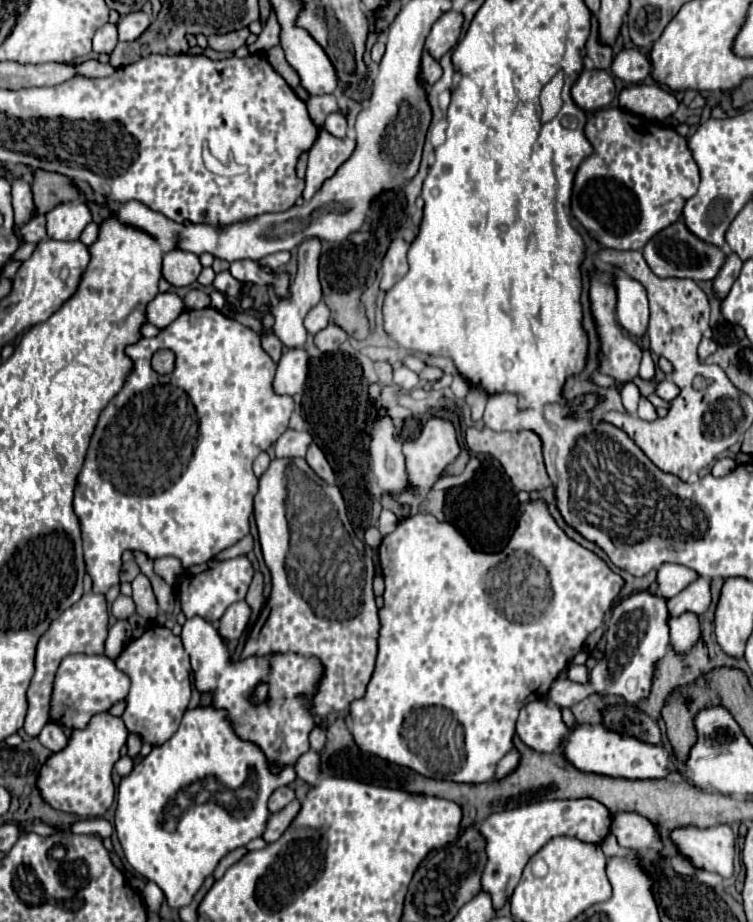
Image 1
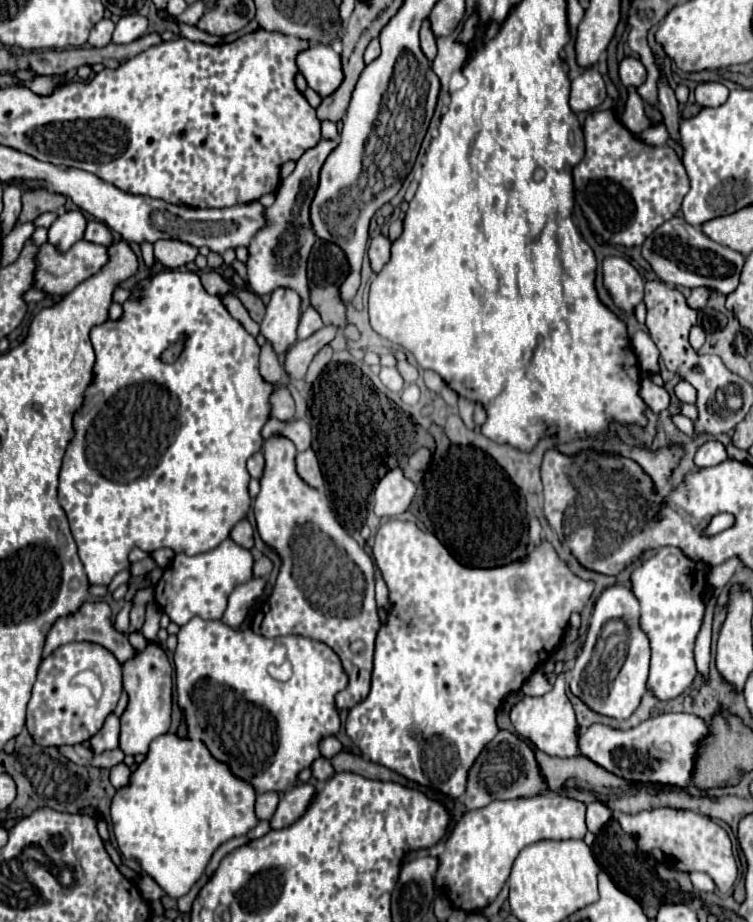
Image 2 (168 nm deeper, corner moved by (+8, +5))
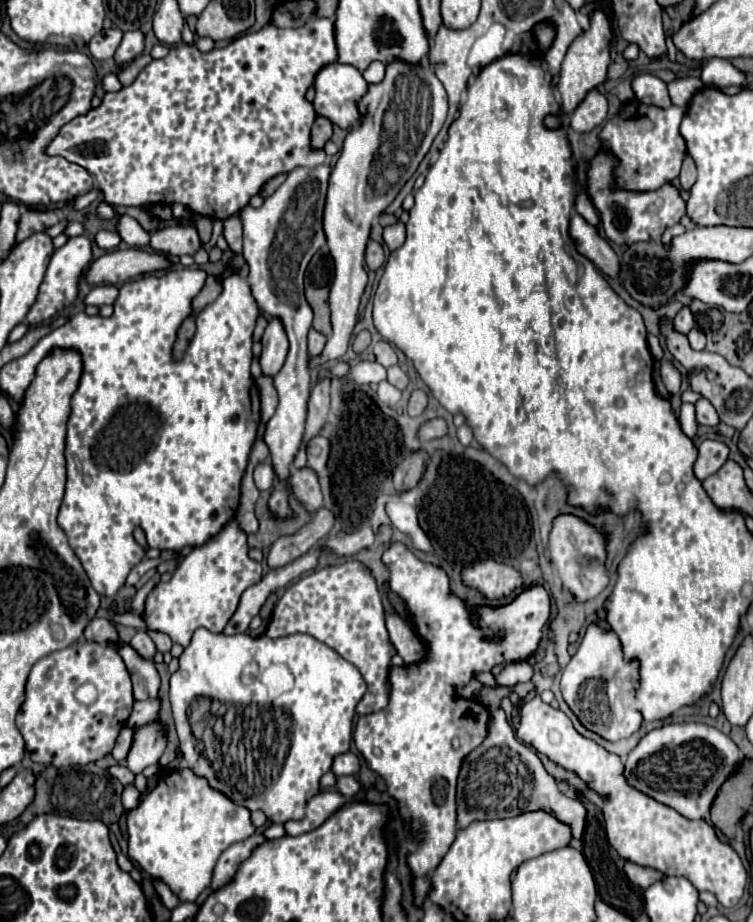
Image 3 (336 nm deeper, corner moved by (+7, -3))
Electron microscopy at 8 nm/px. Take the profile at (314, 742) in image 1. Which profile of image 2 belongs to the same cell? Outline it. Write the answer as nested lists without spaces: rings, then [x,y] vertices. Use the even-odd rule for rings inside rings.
[[[328,735],[328,737],[322,737],[322,739],[320,739],[320,755],[322,755],[322,757],[330,759],[330,757],[334,757],[338,751],[342,751],[342,745],[340,745],[340,741],[338,741],[336,737]]]

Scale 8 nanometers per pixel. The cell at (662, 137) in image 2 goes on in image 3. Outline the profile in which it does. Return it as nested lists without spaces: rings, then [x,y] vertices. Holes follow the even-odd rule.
[[[629,101],[619,109],[619,113],[603,125],[599,133],[601,151],[613,155],[617,165],[613,167],[611,191],[655,191],[679,177],[681,165],[687,157],[687,143],[679,133],[685,107],[653,107],[641,101]]]

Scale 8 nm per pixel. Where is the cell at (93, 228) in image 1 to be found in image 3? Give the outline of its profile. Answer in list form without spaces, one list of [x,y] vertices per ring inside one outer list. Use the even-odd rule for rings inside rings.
[[[99,231],[99,233],[95,235],[95,241],[97,241],[97,245],[99,245],[101,249],[111,251],[111,249],[115,249],[115,247],[121,243],[121,237],[119,237],[117,233],[113,233],[113,231]]]

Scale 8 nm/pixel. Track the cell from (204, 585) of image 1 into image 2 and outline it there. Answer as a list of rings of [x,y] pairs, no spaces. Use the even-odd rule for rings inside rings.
[[[226,539],[216,549],[194,557],[180,553],[174,557],[154,589],[156,603],[178,625],[184,625],[196,615],[202,619],[220,619],[234,587],[252,579],[252,563],[252,553],[236,545],[232,539]]]

